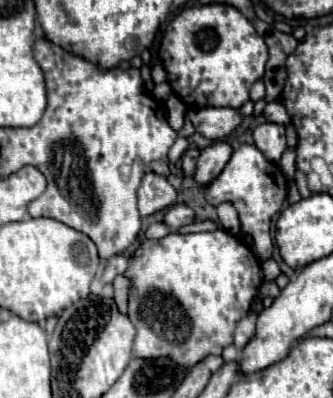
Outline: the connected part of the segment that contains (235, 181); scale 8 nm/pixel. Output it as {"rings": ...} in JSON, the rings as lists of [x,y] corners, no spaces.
{"rings":[[[243,144],[234,150],[221,174],[209,186],[203,186],[201,190],[205,194],[205,200],[211,206],[219,206],[221,202],[235,204],[243,232],[253,236],[255,256],[259,260],[269,260],[273,252],[273,242],[269,236],[269,222],[271,222],[271,216],[279,212],[281,204],[287,198],[287,184],[279,166],[265,160],[265,156],[255,146]]]}

